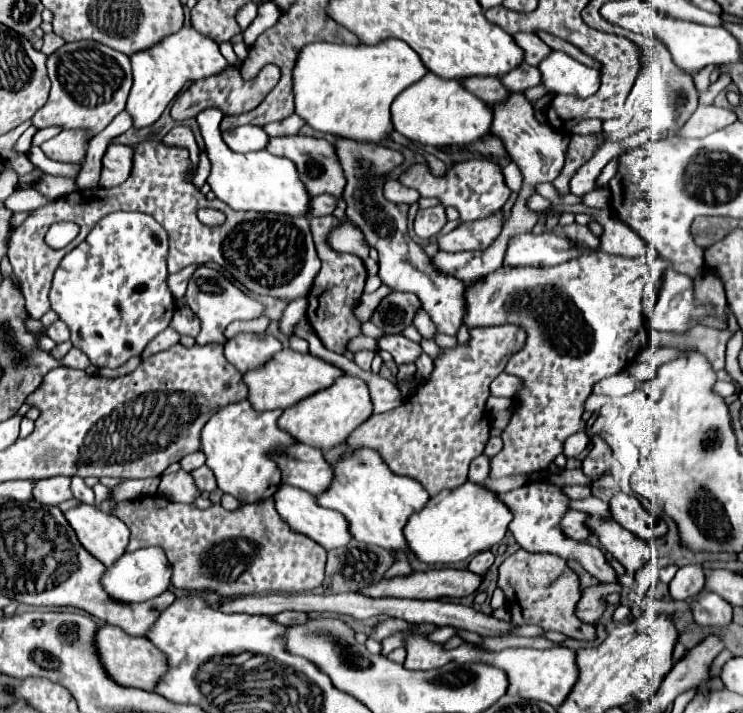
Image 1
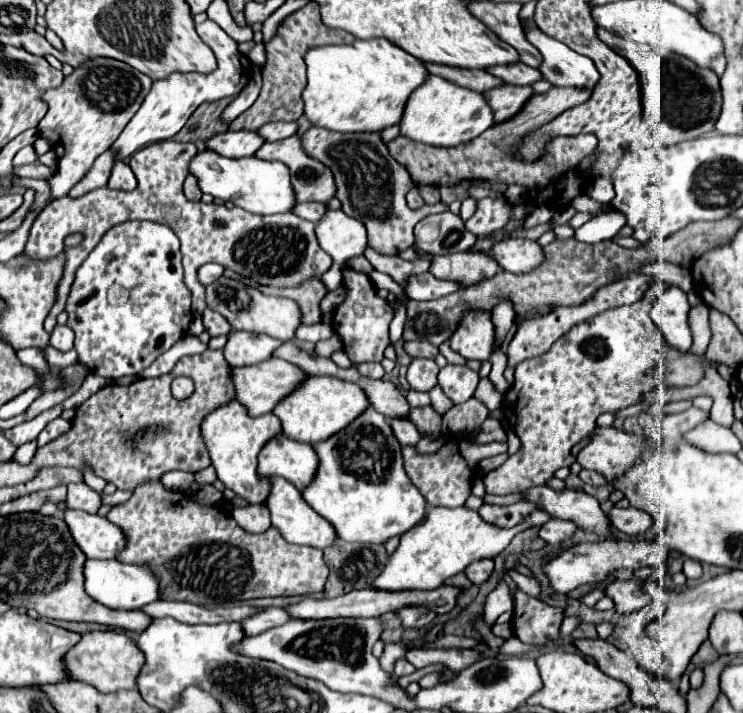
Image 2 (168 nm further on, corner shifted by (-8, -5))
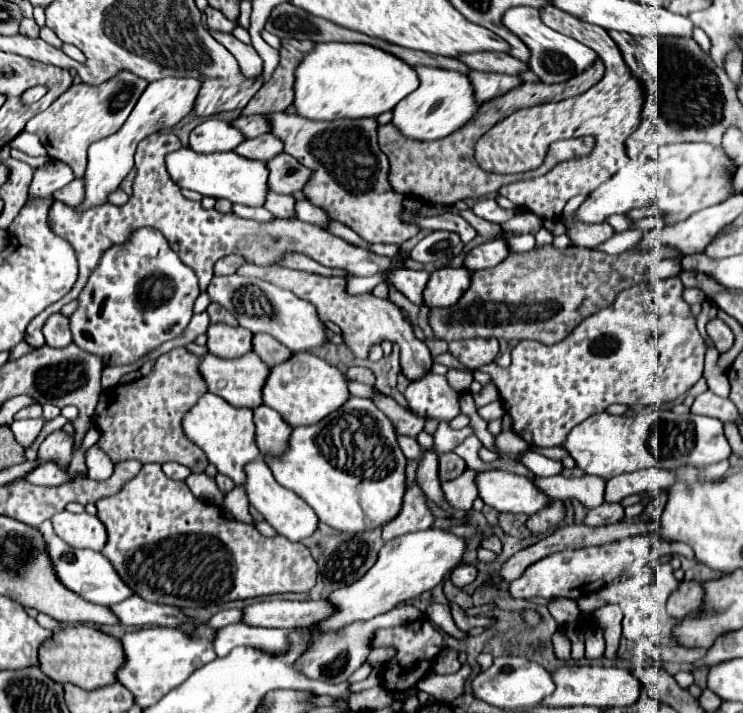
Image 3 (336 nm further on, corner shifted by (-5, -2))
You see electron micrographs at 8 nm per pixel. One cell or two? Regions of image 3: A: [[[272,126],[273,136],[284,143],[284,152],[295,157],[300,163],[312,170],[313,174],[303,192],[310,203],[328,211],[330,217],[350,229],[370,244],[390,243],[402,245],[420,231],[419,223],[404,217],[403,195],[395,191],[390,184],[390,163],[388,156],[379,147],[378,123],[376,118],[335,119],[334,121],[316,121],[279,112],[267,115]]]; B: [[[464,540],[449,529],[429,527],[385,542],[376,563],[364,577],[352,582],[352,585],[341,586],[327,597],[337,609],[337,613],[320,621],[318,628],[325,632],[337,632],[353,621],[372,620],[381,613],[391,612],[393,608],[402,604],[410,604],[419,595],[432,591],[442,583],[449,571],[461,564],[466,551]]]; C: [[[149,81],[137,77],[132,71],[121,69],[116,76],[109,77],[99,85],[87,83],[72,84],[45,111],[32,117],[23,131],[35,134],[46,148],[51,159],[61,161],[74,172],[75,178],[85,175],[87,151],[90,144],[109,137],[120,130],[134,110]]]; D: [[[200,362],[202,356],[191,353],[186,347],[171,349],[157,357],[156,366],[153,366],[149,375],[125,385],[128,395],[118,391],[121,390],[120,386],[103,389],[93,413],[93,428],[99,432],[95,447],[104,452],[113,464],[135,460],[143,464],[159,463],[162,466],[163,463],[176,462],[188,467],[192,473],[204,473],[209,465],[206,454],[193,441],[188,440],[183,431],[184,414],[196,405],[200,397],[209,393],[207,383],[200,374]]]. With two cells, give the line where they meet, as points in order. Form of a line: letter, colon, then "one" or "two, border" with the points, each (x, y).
A: one
B: one
C: one
D: one

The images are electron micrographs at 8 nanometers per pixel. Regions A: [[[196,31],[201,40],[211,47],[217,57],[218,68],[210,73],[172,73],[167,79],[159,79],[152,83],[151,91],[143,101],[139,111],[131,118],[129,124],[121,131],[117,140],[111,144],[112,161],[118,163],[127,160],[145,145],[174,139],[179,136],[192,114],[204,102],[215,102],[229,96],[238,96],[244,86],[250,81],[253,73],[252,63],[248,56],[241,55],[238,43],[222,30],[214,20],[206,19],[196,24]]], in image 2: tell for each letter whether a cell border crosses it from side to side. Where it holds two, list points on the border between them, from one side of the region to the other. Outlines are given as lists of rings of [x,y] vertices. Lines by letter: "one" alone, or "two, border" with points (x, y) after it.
A: one

